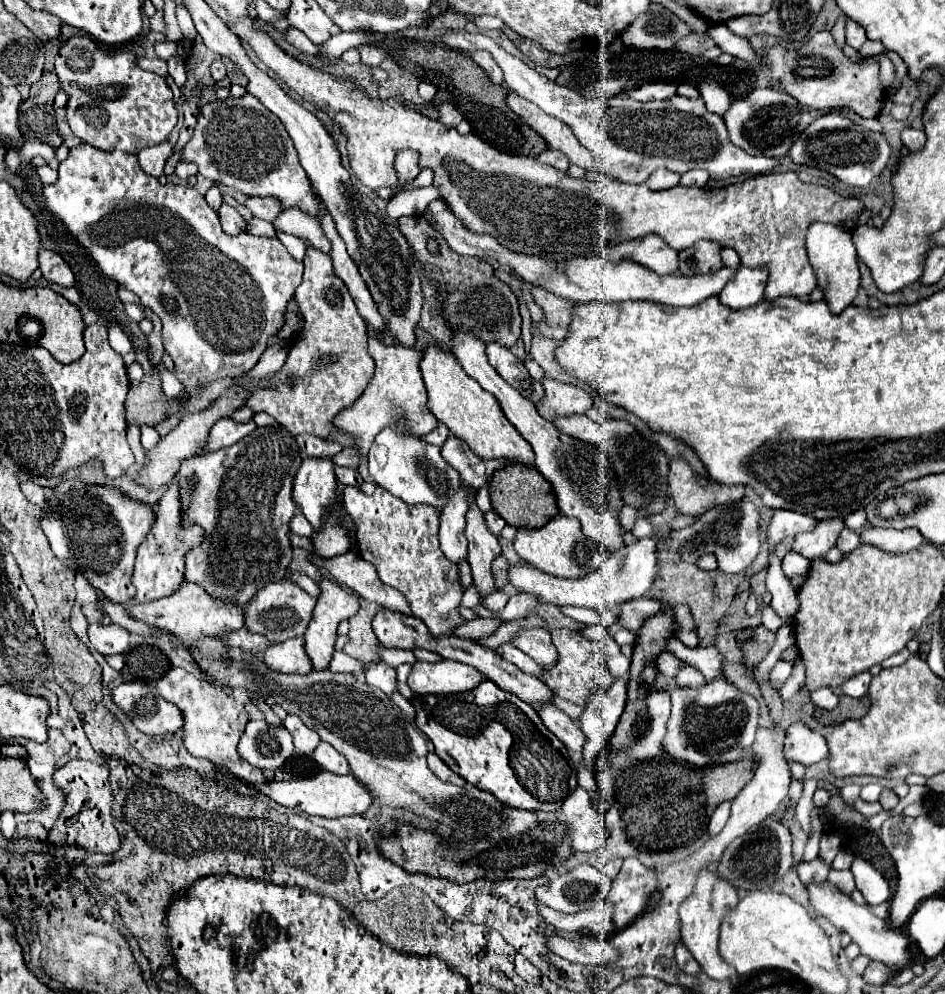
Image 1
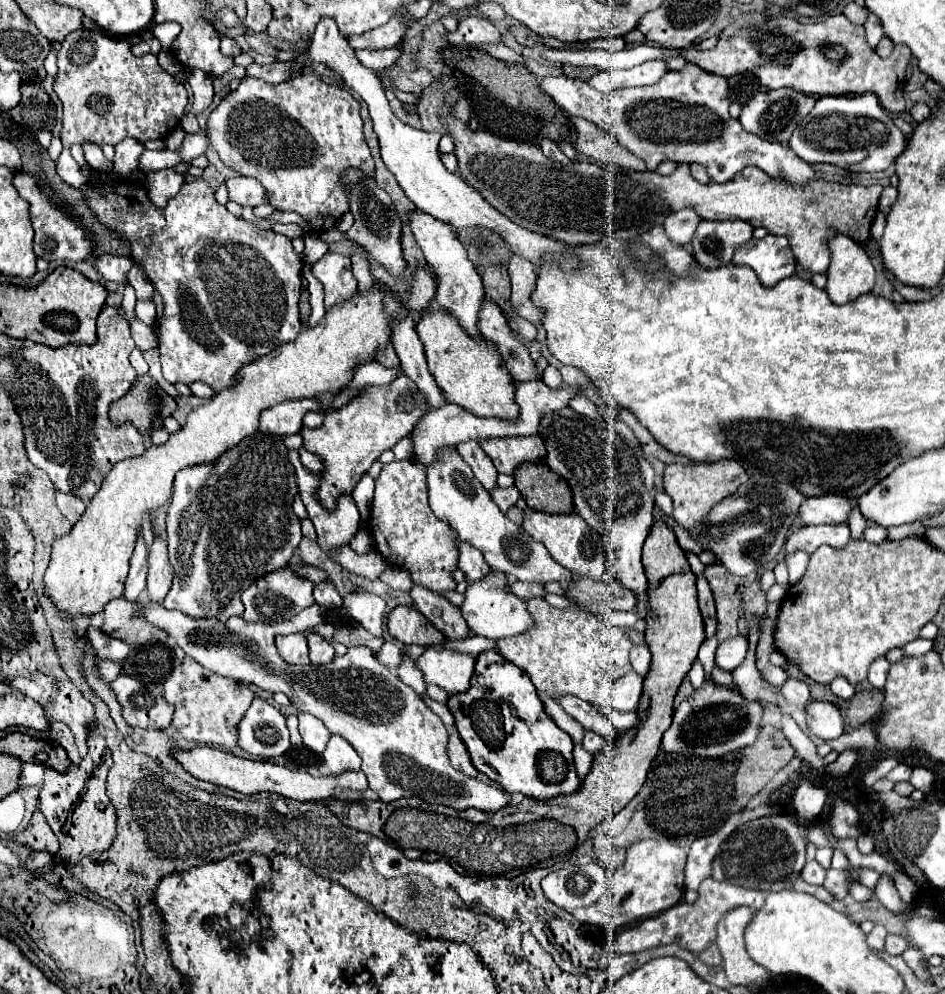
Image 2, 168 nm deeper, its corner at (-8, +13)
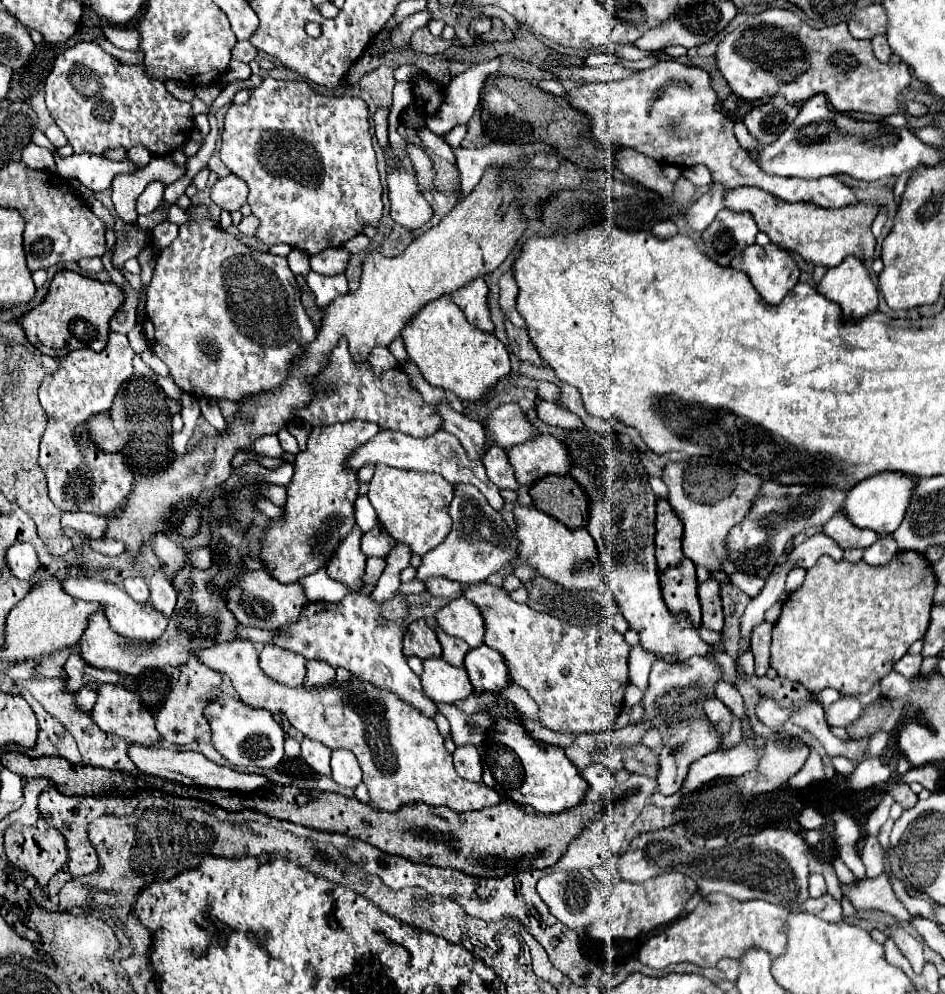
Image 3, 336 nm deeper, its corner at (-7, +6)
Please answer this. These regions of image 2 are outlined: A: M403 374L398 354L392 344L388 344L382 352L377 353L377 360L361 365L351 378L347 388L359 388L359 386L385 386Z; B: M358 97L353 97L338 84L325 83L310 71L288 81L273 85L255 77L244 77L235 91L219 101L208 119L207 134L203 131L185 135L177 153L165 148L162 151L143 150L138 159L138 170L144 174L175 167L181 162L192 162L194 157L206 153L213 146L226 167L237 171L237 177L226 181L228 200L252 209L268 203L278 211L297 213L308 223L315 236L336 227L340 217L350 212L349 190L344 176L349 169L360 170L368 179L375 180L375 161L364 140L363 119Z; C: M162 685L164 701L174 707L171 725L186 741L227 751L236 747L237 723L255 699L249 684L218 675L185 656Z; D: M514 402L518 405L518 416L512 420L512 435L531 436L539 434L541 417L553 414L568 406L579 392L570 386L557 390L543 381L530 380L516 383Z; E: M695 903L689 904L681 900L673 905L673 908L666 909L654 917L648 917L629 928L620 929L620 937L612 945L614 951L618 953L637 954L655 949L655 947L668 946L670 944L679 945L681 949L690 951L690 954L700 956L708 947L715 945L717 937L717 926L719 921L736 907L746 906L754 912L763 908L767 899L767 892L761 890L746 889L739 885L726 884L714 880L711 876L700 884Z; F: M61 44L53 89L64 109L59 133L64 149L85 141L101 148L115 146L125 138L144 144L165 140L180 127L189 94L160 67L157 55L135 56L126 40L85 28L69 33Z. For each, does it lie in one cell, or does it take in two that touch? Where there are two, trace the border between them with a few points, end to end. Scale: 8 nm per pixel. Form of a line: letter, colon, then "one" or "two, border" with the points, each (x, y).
A: two, border (376, 361), (384, 367), (400, 365)
B: two, border (238, 174), (251, 175), (266, 192), (267, 201)
C: one
D: one
E: one
F: one

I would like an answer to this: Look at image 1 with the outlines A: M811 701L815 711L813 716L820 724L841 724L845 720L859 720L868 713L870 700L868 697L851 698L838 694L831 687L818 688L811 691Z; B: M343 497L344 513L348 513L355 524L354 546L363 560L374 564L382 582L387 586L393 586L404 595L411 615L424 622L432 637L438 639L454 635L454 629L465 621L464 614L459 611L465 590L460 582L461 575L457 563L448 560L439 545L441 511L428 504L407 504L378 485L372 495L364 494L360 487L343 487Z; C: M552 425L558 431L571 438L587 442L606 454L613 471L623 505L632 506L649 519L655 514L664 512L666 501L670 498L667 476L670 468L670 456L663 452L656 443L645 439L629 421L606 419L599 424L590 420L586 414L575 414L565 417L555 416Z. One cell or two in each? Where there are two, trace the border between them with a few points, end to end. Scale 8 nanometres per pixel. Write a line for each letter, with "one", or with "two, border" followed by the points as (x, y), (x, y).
A: two, border (839, 694), (837, 703), (832, 709), (815, 707)
B: one
C: one

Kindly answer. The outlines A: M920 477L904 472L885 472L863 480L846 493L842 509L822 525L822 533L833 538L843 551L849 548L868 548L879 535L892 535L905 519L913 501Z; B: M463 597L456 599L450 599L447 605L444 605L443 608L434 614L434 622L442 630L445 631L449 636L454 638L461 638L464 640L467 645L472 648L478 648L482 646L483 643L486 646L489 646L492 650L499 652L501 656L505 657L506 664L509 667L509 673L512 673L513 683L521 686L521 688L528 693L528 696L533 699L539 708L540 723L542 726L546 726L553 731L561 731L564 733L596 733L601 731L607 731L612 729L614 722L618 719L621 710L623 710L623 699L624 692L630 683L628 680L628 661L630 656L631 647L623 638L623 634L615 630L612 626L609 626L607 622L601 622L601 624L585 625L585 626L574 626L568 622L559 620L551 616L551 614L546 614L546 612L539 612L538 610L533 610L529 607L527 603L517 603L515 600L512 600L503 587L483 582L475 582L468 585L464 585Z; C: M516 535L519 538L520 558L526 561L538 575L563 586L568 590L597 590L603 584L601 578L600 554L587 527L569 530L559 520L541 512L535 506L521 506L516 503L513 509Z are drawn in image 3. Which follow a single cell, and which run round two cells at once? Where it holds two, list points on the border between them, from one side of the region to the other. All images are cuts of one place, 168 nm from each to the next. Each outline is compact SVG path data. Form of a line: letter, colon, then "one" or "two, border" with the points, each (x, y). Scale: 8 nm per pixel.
A: two, border (842, 508), (846, 516), (853, 523), (859, 527), (870, 529), (878, 535)
B: two, border (463, 597), (466, 597), (480, 611), (484, 619), (484, 642)
C: one

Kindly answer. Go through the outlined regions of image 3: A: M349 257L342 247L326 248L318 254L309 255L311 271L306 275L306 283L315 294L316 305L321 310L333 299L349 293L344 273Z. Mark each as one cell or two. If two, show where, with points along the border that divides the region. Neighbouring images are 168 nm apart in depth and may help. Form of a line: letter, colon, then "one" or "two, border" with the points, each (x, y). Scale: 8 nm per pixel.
A: two, border (311, 271), (328, 275), (333, 275), (340, 271), (343, 272)

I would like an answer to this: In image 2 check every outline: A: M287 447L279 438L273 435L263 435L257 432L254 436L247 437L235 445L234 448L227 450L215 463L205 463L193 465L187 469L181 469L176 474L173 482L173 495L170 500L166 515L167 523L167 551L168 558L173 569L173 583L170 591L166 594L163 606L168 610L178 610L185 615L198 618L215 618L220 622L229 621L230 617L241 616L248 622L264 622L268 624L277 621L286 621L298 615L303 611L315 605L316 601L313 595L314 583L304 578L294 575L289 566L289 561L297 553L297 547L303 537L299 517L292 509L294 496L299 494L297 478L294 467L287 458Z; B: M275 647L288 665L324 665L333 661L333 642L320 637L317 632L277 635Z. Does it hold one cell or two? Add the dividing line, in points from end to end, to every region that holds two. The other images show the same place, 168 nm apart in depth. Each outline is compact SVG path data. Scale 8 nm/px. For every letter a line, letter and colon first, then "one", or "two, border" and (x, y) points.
A: two, border (288, 566), (281, 566), (252, 582), (240, 595), (243, 607), (242, 615)
B: two, border (305, 633), (308, 658), (311, 663)

